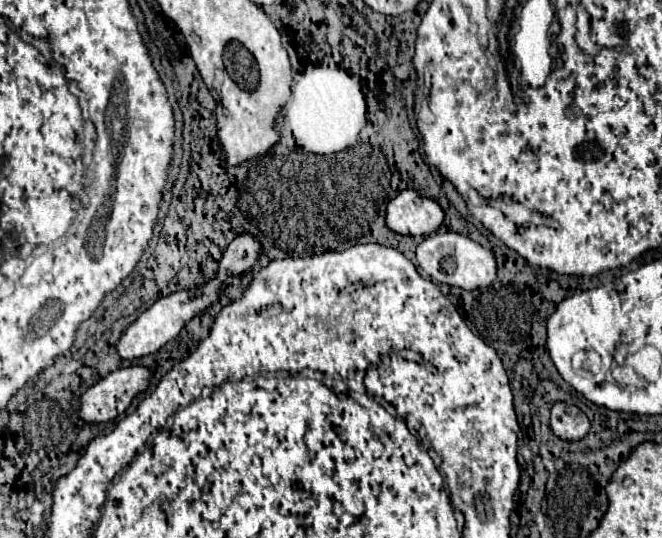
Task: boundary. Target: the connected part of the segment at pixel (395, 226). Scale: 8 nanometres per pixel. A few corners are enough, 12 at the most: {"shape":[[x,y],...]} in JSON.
{"shape":[[402,190],[386,208],[398,234],[426,236],[444,224],[436,200]]}

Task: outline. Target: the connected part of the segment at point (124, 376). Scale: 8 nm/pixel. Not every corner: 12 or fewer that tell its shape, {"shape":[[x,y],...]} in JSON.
{"shape":[[146,366],[120,368],[82,394],[80,416],[108,422],[150,384]]}

